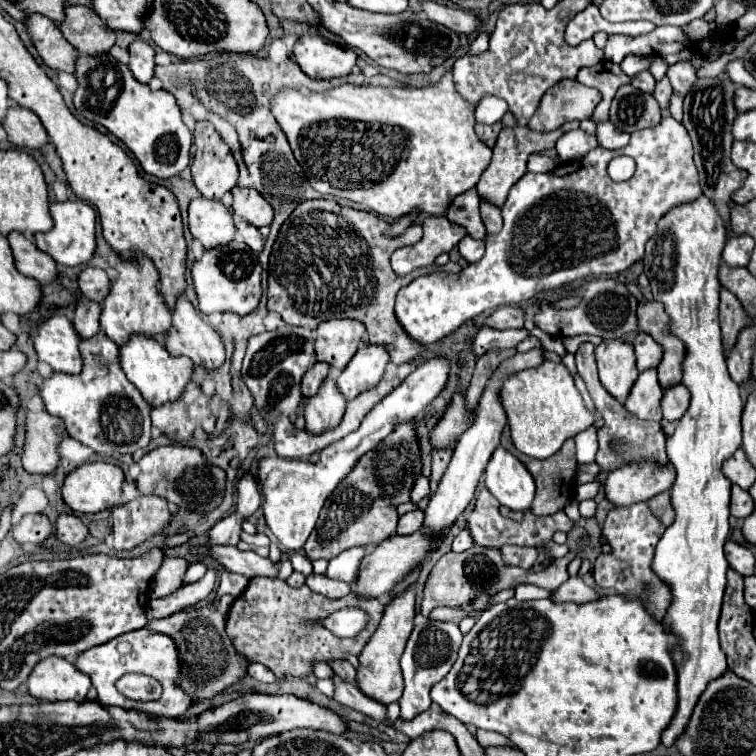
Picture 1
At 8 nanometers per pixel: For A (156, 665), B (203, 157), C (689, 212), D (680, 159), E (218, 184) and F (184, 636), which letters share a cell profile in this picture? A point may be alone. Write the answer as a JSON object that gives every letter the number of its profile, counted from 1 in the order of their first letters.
{"A":1,"B":2,"C":3,"D":4,"E":2,"F":5}

